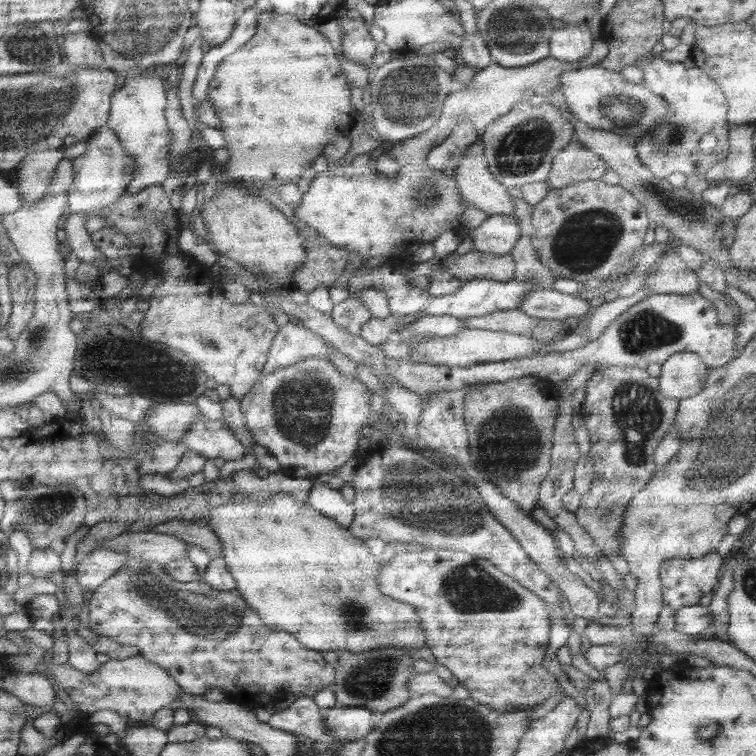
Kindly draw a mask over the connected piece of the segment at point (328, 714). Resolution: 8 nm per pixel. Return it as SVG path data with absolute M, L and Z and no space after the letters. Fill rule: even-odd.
M342 707L325 710L326 726L332 736L343 741L353 741L366 737L372 730L374 712L367 708Z

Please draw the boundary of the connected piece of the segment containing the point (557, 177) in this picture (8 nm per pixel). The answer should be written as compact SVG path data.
M573 140L555 156L545 182L551 189L560 189L589 179L600 179L607 170L606 162Z

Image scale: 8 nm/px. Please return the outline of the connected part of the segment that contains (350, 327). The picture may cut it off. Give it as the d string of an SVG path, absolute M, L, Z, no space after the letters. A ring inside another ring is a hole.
M356 295L338 303L332 315L338 328L349 332L352 336L361 336L361 329L371 319L370 311L357 300Z

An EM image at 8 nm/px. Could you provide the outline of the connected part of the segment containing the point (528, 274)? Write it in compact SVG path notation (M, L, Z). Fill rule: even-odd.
M521 231L520 239L509 254L515 262L513 279L517 281L532 281L535 286L550 289L555 281L552 271L542 264L532 244L529 232Z

